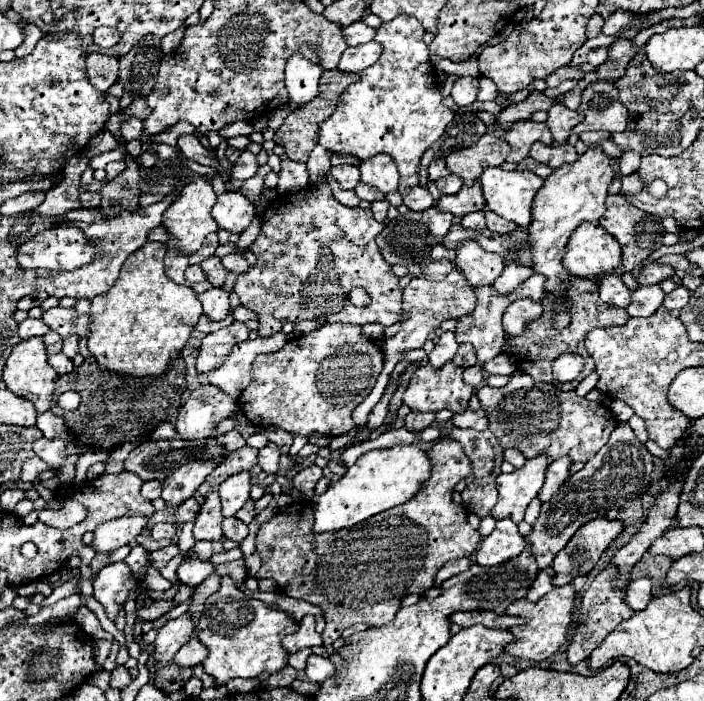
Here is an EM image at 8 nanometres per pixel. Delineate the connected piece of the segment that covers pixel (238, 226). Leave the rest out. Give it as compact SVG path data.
M224 192L212 208L212 218L228 232L242 232L254 218L254 204L240 192Z

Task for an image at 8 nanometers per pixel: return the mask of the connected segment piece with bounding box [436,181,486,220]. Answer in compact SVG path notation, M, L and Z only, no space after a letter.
M479 181L474 186L462 186L462 190L454 196L442 196L436 204L436 210L444 210L444 212L452 212L456 220L462 220L466 214L476 212L476 210L484 210L486 208L486 200L482 196L482 188Z

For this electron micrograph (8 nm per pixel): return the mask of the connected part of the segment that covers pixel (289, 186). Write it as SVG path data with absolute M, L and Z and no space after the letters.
M282 160L282 172L280 172L280 182L278 182L278 192L280 194L290 194L294 190L302 190L308 186L308 170L304 162L292 162L292 160Z

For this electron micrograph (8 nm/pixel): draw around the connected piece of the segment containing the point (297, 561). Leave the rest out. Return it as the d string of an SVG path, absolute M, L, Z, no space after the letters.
M438 438L426 454L432 464L430 478L416 496L404 506L394 506L388 514L376 514L376 518L348 530L316 536L312 534L310 500L296 500L258 530L256 552L262 558L262 568L256 578L272 578L284 594L318 604L328 624L328 636L322 636L326 646L352 624L380 628L392 622L404 596L432 588L436 572L448 560L472 556L478 550L478 530L468 524L464 508L452 502L454 486L472 474L472 462L450 438Z

